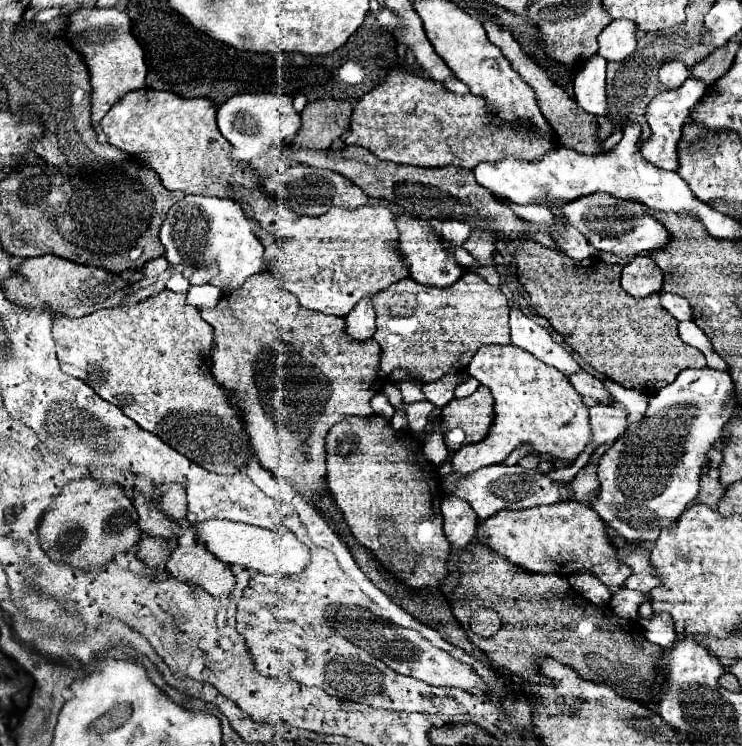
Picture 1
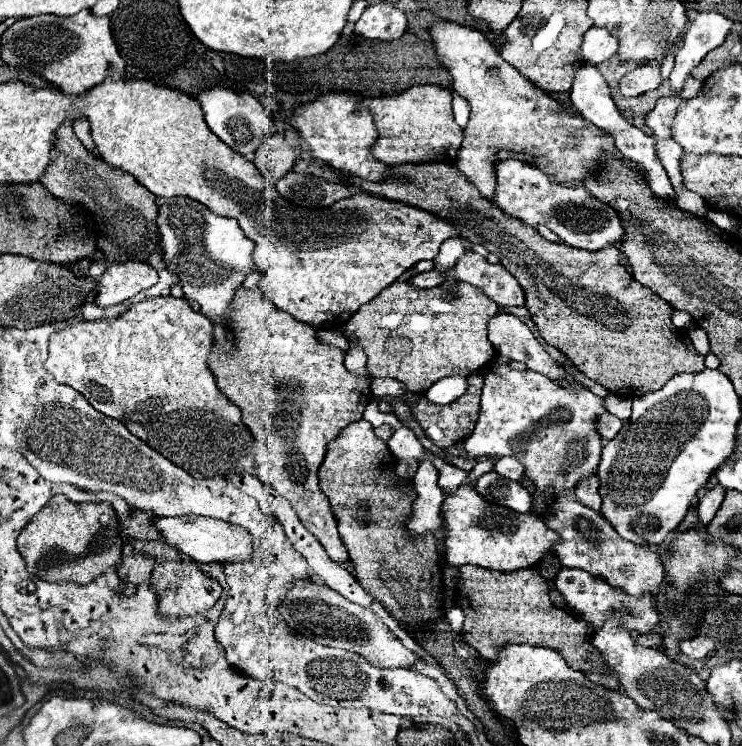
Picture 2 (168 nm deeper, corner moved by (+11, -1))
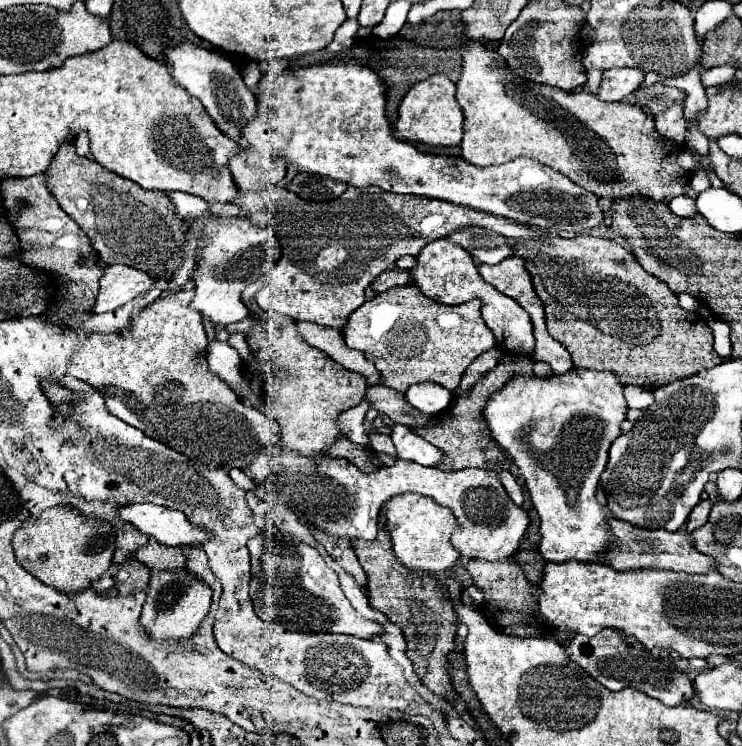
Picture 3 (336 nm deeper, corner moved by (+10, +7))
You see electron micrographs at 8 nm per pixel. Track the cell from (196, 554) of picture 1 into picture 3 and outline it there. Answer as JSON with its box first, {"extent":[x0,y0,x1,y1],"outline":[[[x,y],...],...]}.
{"extent":[140,572,212,640],"outline":[[[156,572],[150,578],[148,584],[148,596],[140,614],[140,628],[152,638],[152,640],[184,640],[194,636],[194,632],[200,628],[204,616],[208,614],[208,606],[212,600],[212,592],[206,584],[190,578],[184,582],[178,582],[178,578],[184,578],[182,572]]]}

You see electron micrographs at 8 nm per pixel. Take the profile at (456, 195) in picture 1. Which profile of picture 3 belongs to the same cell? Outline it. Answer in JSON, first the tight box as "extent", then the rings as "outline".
{"extent":[514,230,722,390],"outline":[[[538,230],[554,236],[554,248],[538,248],[538,244],[522,244],[522,240],[518,240],[514,254],[522,256],[528,264],[536,294],[544,304],[548,334],[570,352],[574,366],[592,370],[610,368],[618,372],[624,384],[658,390],[722,362],[722,356],[714,352],[714,336],[706,320],[700,318],[698,312],[682,310],[676,294],[662,280],[648,274],[628,248],[590,234],[564,240],[552,230]]]}

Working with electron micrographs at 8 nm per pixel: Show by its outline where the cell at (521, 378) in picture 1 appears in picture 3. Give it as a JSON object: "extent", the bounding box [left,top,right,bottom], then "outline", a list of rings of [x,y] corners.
{"extent":[484,368,628,562],"outline":[[[570,368],[566,374],[550,378],[512,378],[496,396],[490,398],[484,420],[494,440],[514,458],[518,472],[530,492],[532,504],[540,516],[540,544],[538,552],[546,562],[592,562],[610,542],[610,528],[606,524],[608,512],[596,500],[596,486],[608,462],[610,444],[622,434],[620,424],[626,420],[628,404],[624,398],[624,384],[616,372]]]}

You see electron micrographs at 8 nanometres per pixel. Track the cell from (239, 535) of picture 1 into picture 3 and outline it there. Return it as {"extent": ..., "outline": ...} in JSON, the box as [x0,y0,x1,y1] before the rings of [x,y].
{"extent":[116,504,210,546],"outline":[[[128,504],[118,508],[116,514],[164,546],[196,546],[210,538],[202,528],[194,528],[182,512],[166,506]]]}

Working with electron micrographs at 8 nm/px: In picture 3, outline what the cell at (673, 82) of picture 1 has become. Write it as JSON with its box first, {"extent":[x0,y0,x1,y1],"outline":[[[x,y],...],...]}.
{"extent":[598,68,644,102],"outline":[[[610,68],[602,72],[602,82],[598,98],[604,102],[616,102],[632,94],[644,80],[642,70],[638,68]]]}

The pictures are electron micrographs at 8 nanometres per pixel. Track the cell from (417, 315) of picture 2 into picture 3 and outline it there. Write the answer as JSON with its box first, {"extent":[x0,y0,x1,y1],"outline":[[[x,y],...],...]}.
{"extent":[344,284,496,394],"outline":[[[406,284],[374,296],[354,310],[344,340],[350,348],[364,352],[380,372],[380,384],[386,388],[406,394],[414,384],[434,382],[454,394],[472,360],[496,346],[492,330],[480,316],[480,306],[480,300],[458,306],[434,304],[434,300],[426,300],[418,288]]]}

